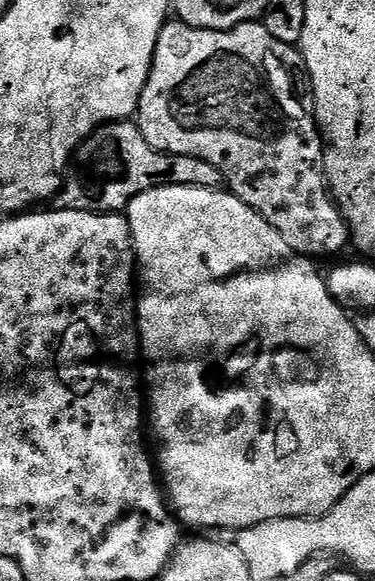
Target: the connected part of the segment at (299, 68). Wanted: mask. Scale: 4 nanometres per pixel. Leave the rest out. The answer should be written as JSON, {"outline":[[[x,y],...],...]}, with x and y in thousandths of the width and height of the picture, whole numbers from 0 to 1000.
{"outline":[[[459,31],[440,40],[421,59],[421,72],[405,102],[405,119],[395,124],[389,145],[373,164],[368,188],[368,212],[389,244],[411,251],[427,262],[445,262],[464,269],[528,269],[536,275],[560,279],[600,306],[605,322],[621,337],[632,337],[645,348],[656,348],[699,375],[720,382],[763,410],[763,417],[787,434],[824,444],[843,441],[885,441],[907,434],[933,413],[928,384],[907,367],[907,356],[885,341],[875,322],[875,299],[864,293],[864,265],[869,250],[861,234],[853,232],[853,217],[843,210],[843,177],[832,167],[832,139],[821,134],[821,120],[811,115],[811,95],[797,81],[765,76],[760,69],[731,65],[720,52],[699,38],[659,38],[627,41],[619,48],[520,48],[493,34]]]}

